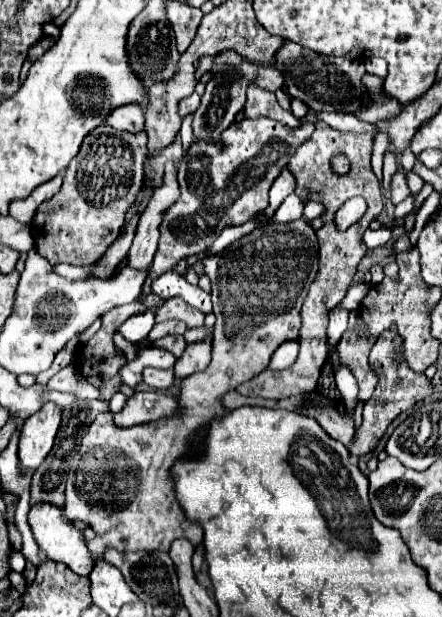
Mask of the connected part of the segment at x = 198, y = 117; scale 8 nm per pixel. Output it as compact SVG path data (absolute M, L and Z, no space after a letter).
M223 52L219 56L213 58L213 78L207 82L207 92L201 96L201 106L199 110L193 114L193 140L205 140L205 142L217 142L221 132L225 128L231 126L231 122L235 120L235 116L243 110L245 104L245 90L247 90L247 82L251 82L251 78L255 78L255 82L259 82L259 86L275 92L275 90L285 90L283 88L283 74L277 68L269 68L269 66L255 66L245 62L243 56L233 54L233 52Z

